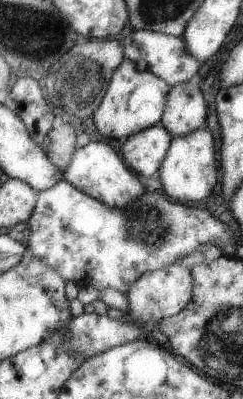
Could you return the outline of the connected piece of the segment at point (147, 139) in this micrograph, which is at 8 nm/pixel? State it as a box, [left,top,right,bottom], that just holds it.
[120,124,171,177]

